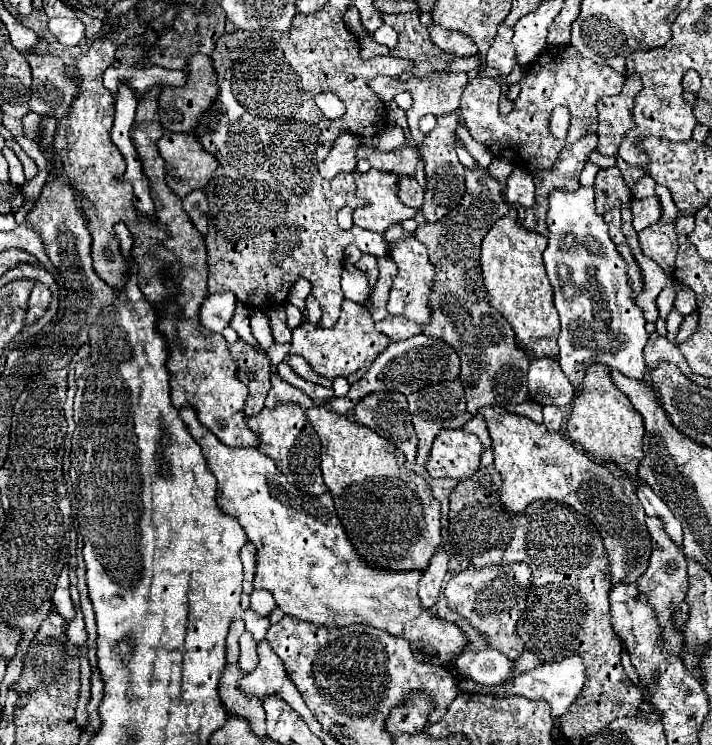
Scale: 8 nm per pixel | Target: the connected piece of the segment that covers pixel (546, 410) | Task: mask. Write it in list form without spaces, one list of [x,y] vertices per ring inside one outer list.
[[[553,405],[543,407],[543,425],[547,427],[547,431],[559,431],[561,423],[563,423],[563,411],[561,409],[557,409]]]

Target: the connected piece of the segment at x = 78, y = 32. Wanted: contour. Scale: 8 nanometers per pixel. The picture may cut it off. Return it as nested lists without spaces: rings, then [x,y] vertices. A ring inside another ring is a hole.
[[[49,19],[49,31],[57,37],[61,45],[77,45],[85,35],[85,25],[79,19]]]

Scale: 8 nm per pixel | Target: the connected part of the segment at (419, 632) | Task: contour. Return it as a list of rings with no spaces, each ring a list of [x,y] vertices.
[[[183,407],[179,409],[179,413],[193,439],[201,445],[201,451],[209,463],[211,473],[217,477],[219,509],[241,523],[249,543],[253,543],[257,549],[253,587],[271,591],[273,599],[277,601],[283,613],[321,627],[343,627],[353,623],[365,623],[383,629],[391,635],[405,637],[411,643],[413,655],[419,661],[433,665],[441,665],[445,663],[445,659],[453,659],[465,649],[467,639],[457,625],[437,619],[435,615],[431,615],[431,611],[421,611],[417,599],[417,583],[421,579],[419,571],[405,571],[405,573],[385,571],[361,561],[361,557],[353,551],[353,545],[349,543],[337,519],[333,497],[329,491],[321,497],[301,495],[301,491],[297,491],[287,481],[287,477],[275,467],[273,459],[259,453],[257,449],[239,449],[223,445],[207,427],[199,423],[193,407]]]

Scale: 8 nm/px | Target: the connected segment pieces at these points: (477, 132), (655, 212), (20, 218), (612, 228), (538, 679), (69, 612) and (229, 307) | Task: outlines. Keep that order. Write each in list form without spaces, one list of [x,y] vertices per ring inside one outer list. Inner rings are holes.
[[[567,47],[545,49],[529,67],[521,79],[521,93],[515,99],[515,109],[509,115],[500,115],[500,86],[491,78],[475,77],[467,83],[461,99],[461,115],[467,123],[471,137],[489,147],[495,157],[505,157],[515,167],[525,167],[531,173],[549,169],[559,151],[569,143],[575,143],[585,129],[597,131],[595,103],[605,95],[617,95],[623,87],[623,75],[611,67],[601,67],[589,59],[583,59]],[[557,105],[565,105],[571,111],[571,125],[565,139],[557,139],[549,133],[549,115]]]
[[[653,195],[641,200],[633,199],[630,210],[633,215],[633,229],[639,233],[651,223],[655,223],[661,217],[661,204],[657,196]],[[642,201],[642,202],[636,202]]]
[[[43,169],[39,171],[33,179],[25,183],[23,193],[25,193],[27,201],[25,201],[25,205],[21,208],[21,211],[15,215],[15,221],[17,221],[17,223],[25,223],[25,217],[27,217],[27,213],[31,211],[39,198],[43,185],[45,184],[45,181],[47,181],[48,175],[48,170]]]
[[[611,207],[605,215],[603,215],[605,223],[609,225],[609,235],[613,239],[613,243],[621,243],[625,245],[625,237],[621,233],[621,213],[619,213],[619,207]]]
[[[573,655],[573,657],[565,657],[559,663],[545,663],[539,665],[537,669],[531,669],[523,675],[519,675],[513,681],[505,681],[501,685],[495,687],[483,687],[477,685],[477,693],[493,693],[497,697],[509,697],[509,695],[525,695],[529,699],[545,699],[551,705],[551,715],[553,719],[557,719],[559,715],[563,715],[565,711],[569,711],[569,707],[573,705],[575,697],[579,695],[581,687],[585,683],[585,665],[581,661],[581,657]]]
[[[69,567],[63,569],[59,581],[57,581],[57,589],[53,593],[53,607],[55,611],[65,619],[65,623],[69,623],[73,617],[75,617],[75,609],[73,609],[73,603],[71,603],[71,597],[69,597]]]
[[[231,291],[213,293],[203,301],[203,305],[199,309],[201,325],[209,331],[221,333],[231,321],[233,309],[235,309],[235,295]]]

